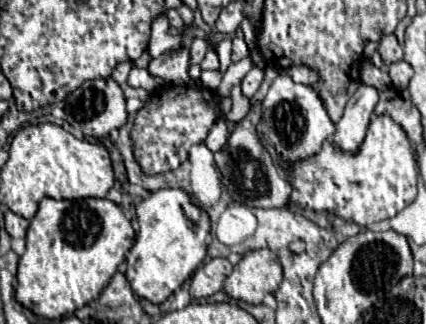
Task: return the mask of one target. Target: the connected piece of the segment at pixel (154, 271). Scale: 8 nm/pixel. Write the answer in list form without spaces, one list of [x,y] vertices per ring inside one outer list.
[[[159,190],[137,204],[139,232],[127,254],[127,280],[137,296],[161,304],[169,298],[203,262],[207,254],[207,236],[211,230],[209,216],[195,206],[185,190]]]

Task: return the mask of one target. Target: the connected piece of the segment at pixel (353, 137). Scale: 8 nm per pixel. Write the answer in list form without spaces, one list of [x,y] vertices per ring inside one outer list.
[[[361,84],[357,88],[357,92],[347,102],[343,118],[337,122],[337,132],[333,136],[333,142],[339,148],[349,150],[349,152],[355,152],[359,148],[359,144],[365,138],[377,100],[379,100],[379,94],[373,86]]]

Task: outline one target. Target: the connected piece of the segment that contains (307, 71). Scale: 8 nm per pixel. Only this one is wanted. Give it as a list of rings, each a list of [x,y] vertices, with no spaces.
[[[291,66],[287,69],[280,69],[279,73],[287,72],[295,82],[311,85],[318,80],[316,72],[307,66]]]

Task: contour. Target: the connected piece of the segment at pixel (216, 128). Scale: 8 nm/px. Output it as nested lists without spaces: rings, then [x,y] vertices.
[[[215,120],[215,124],[211,126],[211,130],[209,130],[209,134],[207,134],[207,138],[205,138],[205,144],[207,144],[207,148],[211,150],[211,152],[217,152],[217,150],[221,150],[223,148],[223,144],[227,142],[227,136],[229,136],[229,130],[227,130],[227,126],[225,126],[225,120]]]

